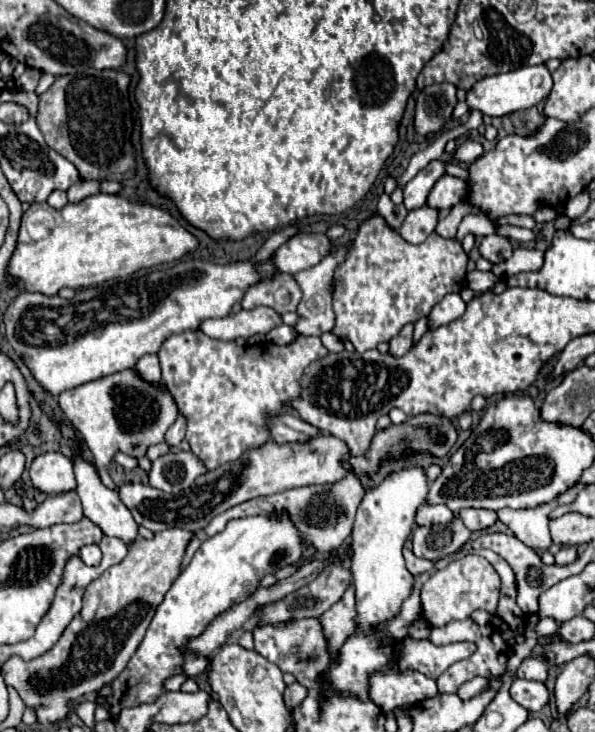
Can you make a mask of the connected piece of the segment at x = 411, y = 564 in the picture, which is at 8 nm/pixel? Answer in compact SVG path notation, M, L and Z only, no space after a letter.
M403 549L403 557L405 562L407 562L407 570L409 570L411 574L423 574L423 572L427 572L427 570L433 568L433 562L431 562L431 560L417 558L409 549Z

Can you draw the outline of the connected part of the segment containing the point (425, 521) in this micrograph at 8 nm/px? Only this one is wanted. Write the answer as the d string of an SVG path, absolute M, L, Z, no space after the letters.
M423 504L417 510L416 523L419 526L431 526L431 524L447 524L453 520L453 512L445 504Z

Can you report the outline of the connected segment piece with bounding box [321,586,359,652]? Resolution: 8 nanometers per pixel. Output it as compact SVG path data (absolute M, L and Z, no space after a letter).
M349 586L345 596L341 598L341 602L331 606L321 616L321 624L323 624L325 636L329 638L329 646L333 652L339 650L359 628L354 621L356 616L355 604L355 592L353 586Z

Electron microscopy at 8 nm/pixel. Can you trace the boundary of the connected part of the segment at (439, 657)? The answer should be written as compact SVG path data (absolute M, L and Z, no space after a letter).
M407 636L401 642L399 668L413 668L429 678L439 678L451 664L471 656L475 652L475 644L457 642L447 646L435 646L429 640L415 640Z

